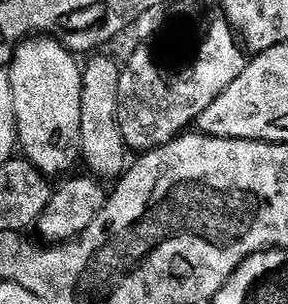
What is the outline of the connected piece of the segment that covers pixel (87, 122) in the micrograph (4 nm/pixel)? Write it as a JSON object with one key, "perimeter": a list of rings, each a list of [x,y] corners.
{"perimeter":[[[95,54],[83,68],[83,93],[81,94],[81,138],[83,139],[82,163],[87,163],[86,171],[102,178],[114,181],[123,175],[129,167],[129,149],[121,134],[119,125],[119,74],[117,66],[107,56]]]}

